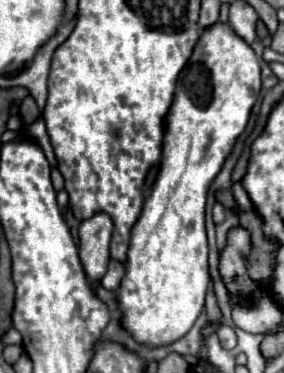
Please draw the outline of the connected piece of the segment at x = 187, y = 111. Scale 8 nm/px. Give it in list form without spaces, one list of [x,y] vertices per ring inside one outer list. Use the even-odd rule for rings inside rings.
[[[216,23],[208,31],[202,33],[200,41],[194,47],[194,53],[192,53],[188,65],[184,67],[184,71],[178,77],[176,97],[174,97],[174,103],[172,103],[170,113],[166,117],[166,137],[164,137],[164,151],[162,151],[160,171],[156,175],[156,181],[154,181],[148,197],[144,199],[142,215],[140,215],[140,219],[136,221],[136,225],[132,229],[132,239],[130,239],[130,249],[128,249],[128,261],[126,261],[126,275],[124,275],[124,279],[122,279],[122,283],[120,283],[118,291],[116,291],[116,303],[118,303],[118,309],[122,313],[120,323],[134,337],[136,343],[142,343],[142,345],[148,345],[148,347],[158,347],[158,345],[170,345],[170,341],[178,341],[178,337],[184,337],[192,329],[194,321],[200,317],[200,313],[204,309],[204,297],[206,297],[206,287],[208,287],[208,243],[206,243],[206,229],[204,229],[206,193],[208,193],[208,187],[214,181],[214,177],[220,173],[222,163],[230,155],[236,139],[246,129],[248,119],[250,119],[250,111],[252,111],[252,107],[254,107],[254,103],[258,99],[258,93],[260,93],[260,85],[262,85],[262,81],[260,81],[260,61],[256,59],[252,47],[246,45],[238,35],[234,35],[232,29],[226,23]]]

